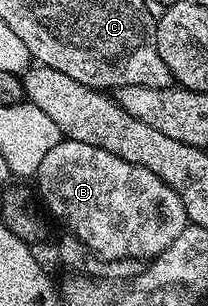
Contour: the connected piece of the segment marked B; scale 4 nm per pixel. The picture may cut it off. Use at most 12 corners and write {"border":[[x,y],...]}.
{"border":[[63,138],[34,183],[100,258],[151,261],[189,224],[142,165]]}

